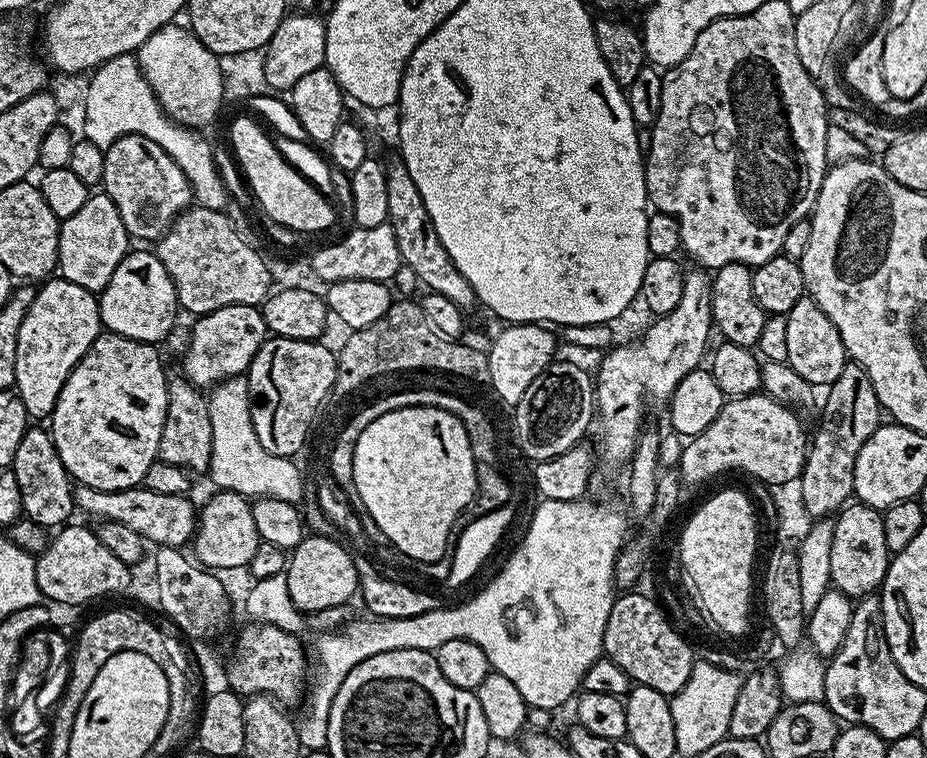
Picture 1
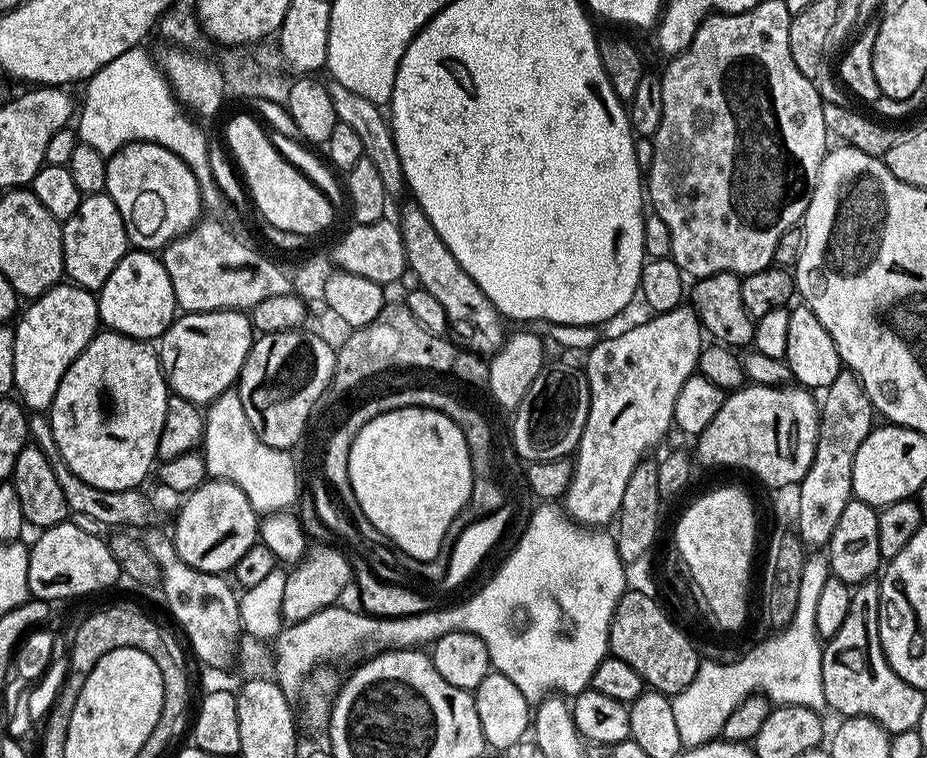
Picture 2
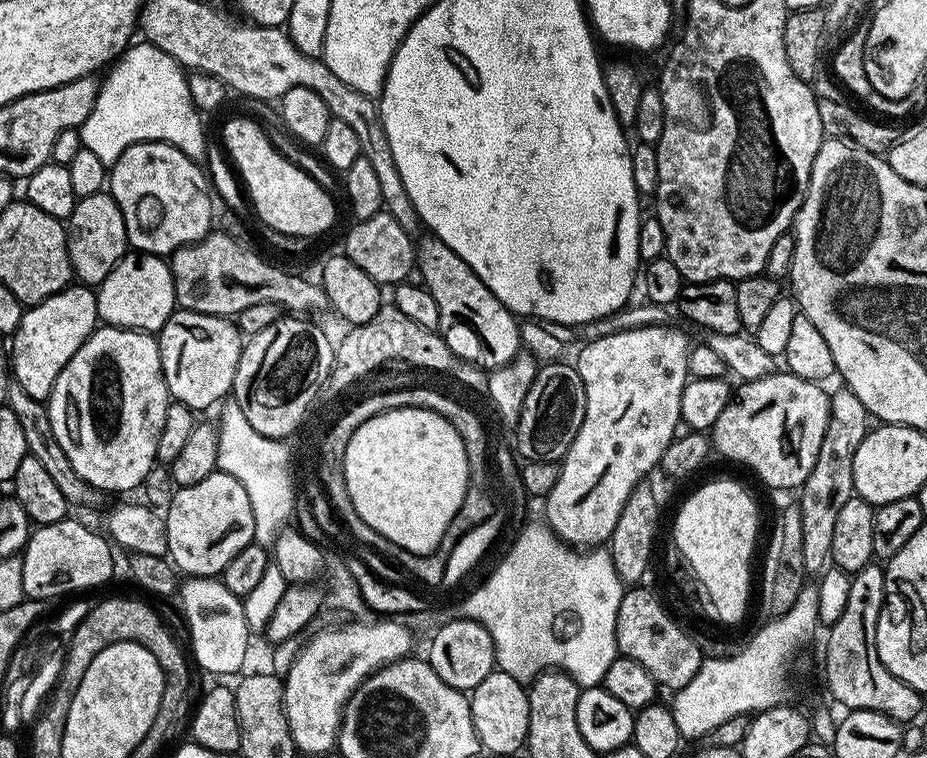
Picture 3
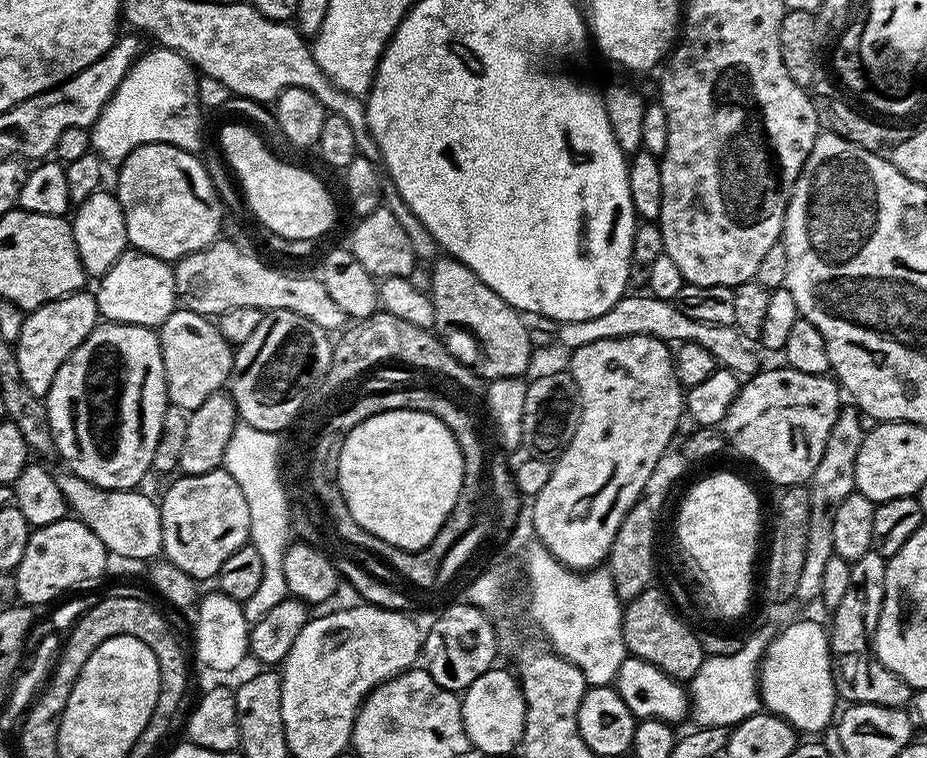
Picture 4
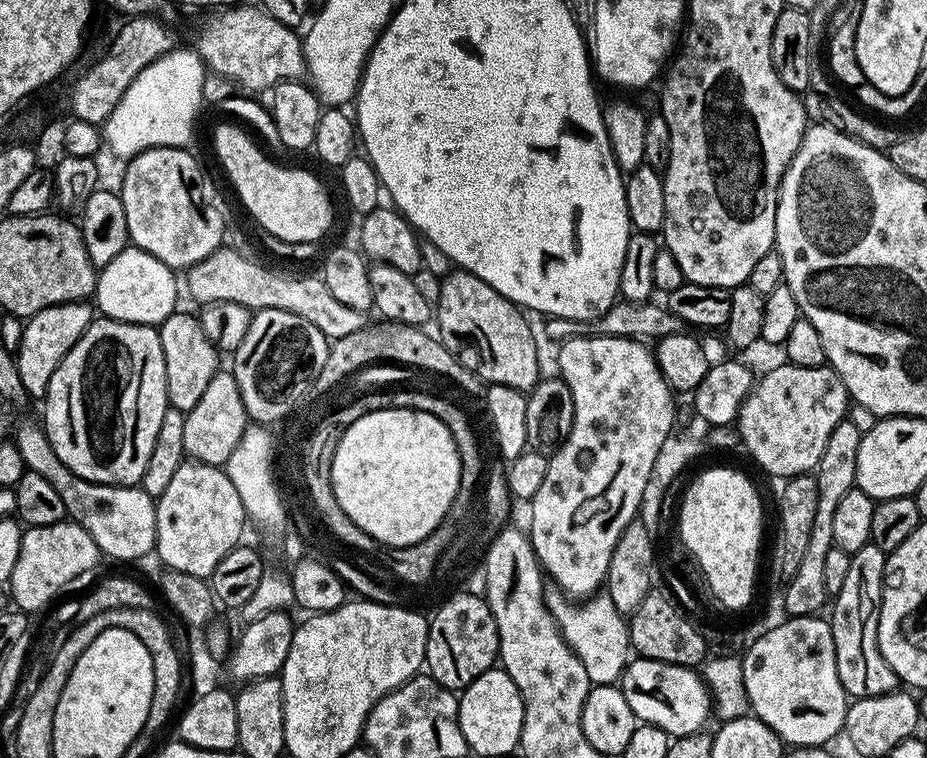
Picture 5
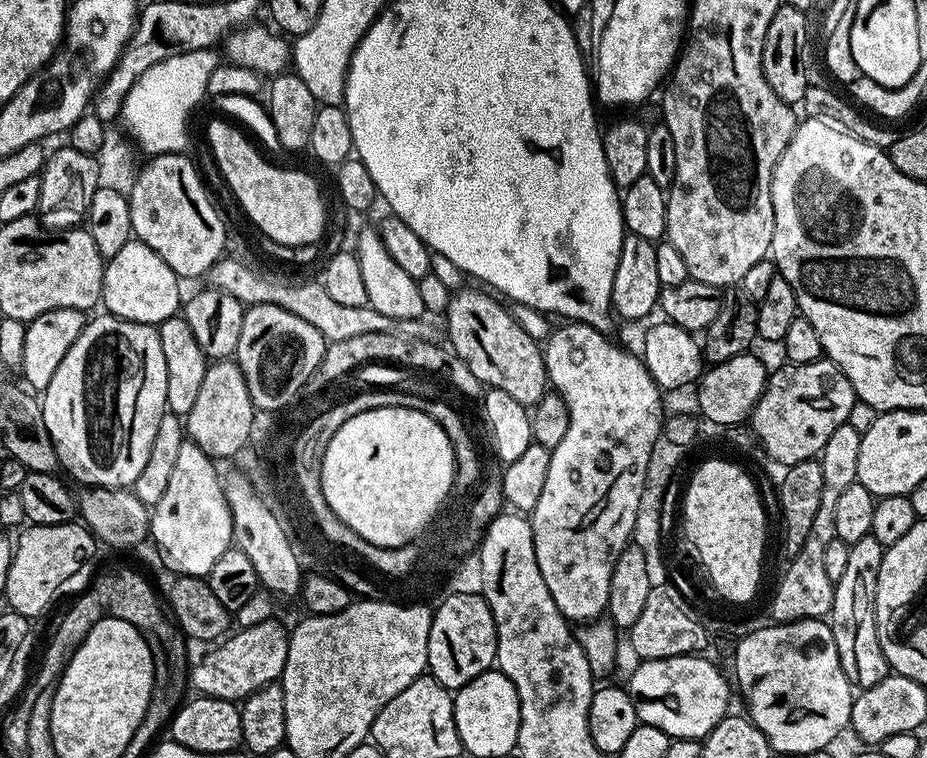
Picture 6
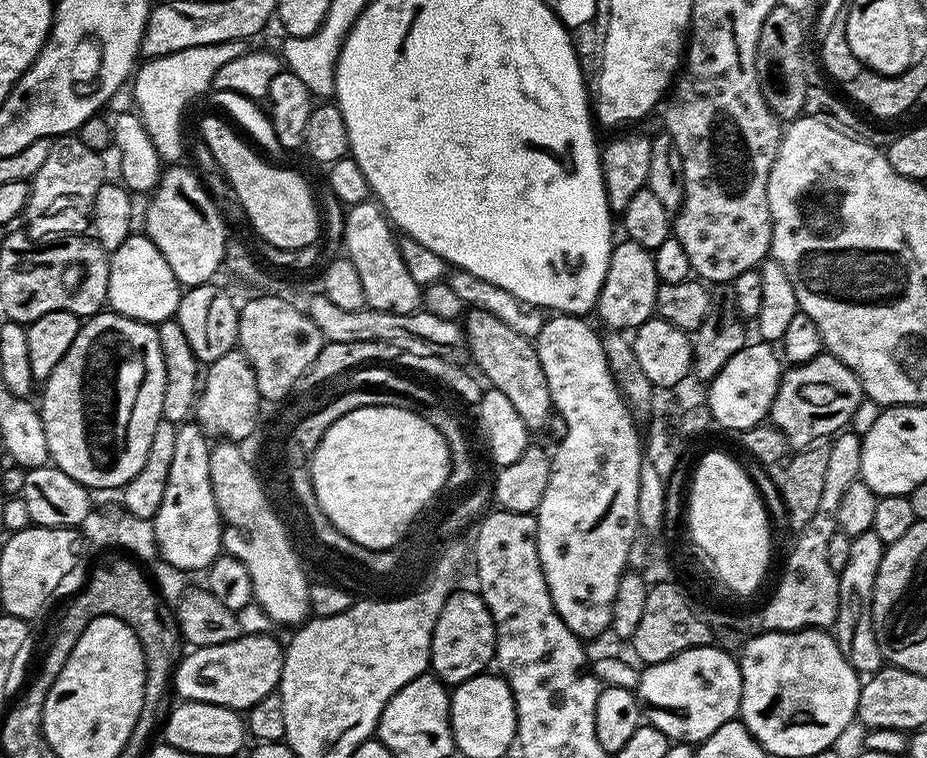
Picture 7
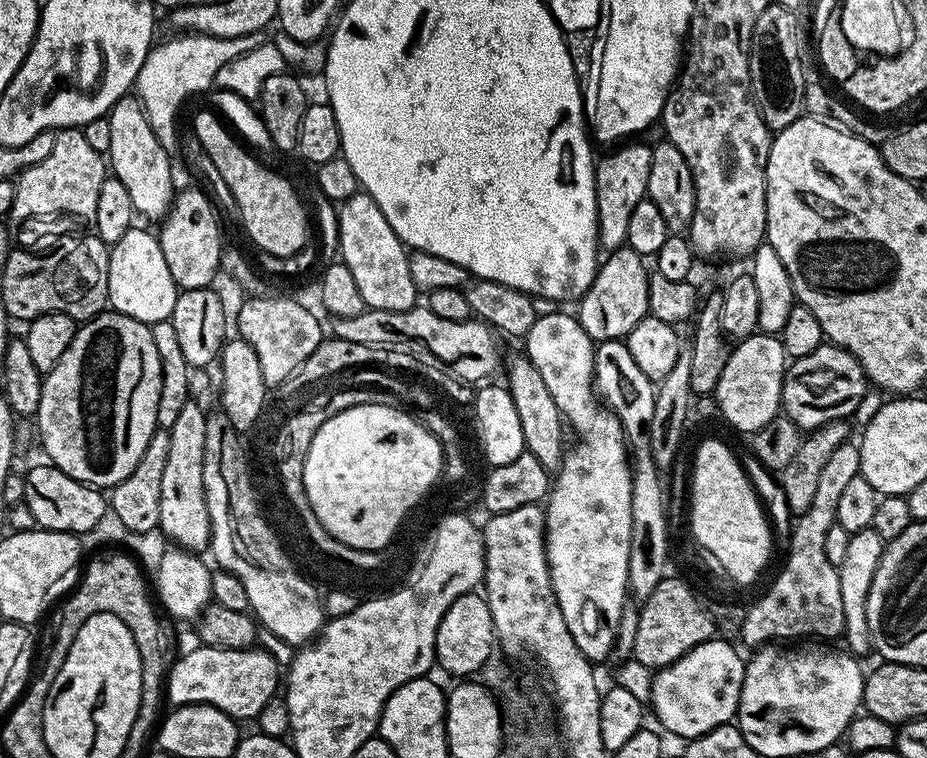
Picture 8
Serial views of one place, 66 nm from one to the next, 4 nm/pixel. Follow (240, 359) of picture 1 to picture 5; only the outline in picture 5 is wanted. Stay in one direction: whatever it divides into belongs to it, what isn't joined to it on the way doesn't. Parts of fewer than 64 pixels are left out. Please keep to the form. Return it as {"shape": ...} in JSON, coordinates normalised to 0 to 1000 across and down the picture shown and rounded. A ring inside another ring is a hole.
{"shape":[[[197,409],[186,412],[170,429],[175,467],[179,472],[179,515],[181,530],[193,544],[202,545],[218,525],[222,509],[227,509],[227,499],[235,488],[233,470],[235,460],[222,446],[215,421],[210,416],[202,417]]]}

